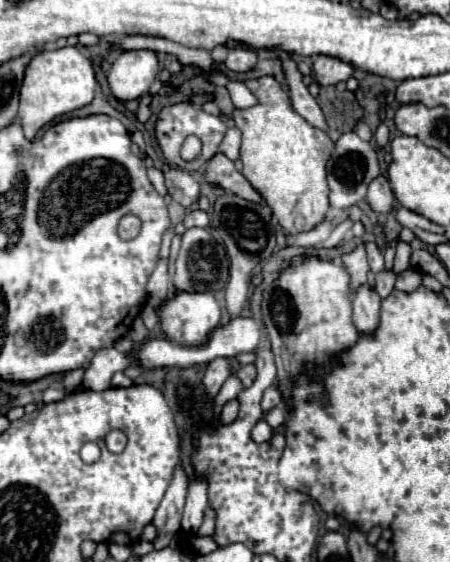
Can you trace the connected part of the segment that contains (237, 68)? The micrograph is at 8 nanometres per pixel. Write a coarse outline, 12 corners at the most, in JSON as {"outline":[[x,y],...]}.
{"outline":[[229,49],[227,69],[237,75],[249,73],[257,63],[257,51]]}

